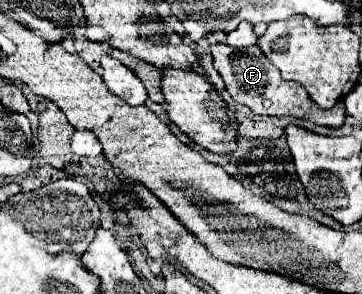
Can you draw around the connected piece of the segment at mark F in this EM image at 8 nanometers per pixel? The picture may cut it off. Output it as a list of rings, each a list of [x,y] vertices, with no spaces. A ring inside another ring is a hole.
[[[213,43],[211,55],[213,55],[213,65],[219,71],[219,75],[223,77],[225,87],[231,93],[231,97],[237,103],[247,105],[253,113],[277,115],[277,117],[295,115],[295,117],[309,119],[317,125],[329,125],[329,127],[343,125],[345,103],[341,99],[331,109],[317,107],[317,103],[313,103],[313,99],[309,97],[305,87],[301,87],[301,83],[297,83],[297,81],[285,81],[281,77],[281,73],[277,71],[277,67],[263,55],[263,51],[257,45],[247,47],[247,49],[235,49],[235,47],[229,47],[227,43]]]

